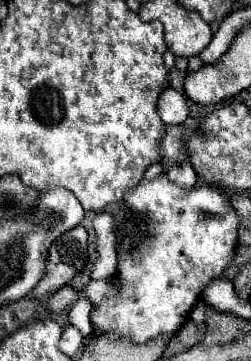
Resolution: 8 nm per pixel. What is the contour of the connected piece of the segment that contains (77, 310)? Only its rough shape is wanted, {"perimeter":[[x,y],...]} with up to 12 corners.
{"perimeter":[[79,298],[69,310],[71,322],[83,336],[89,334],[91,304]]}

